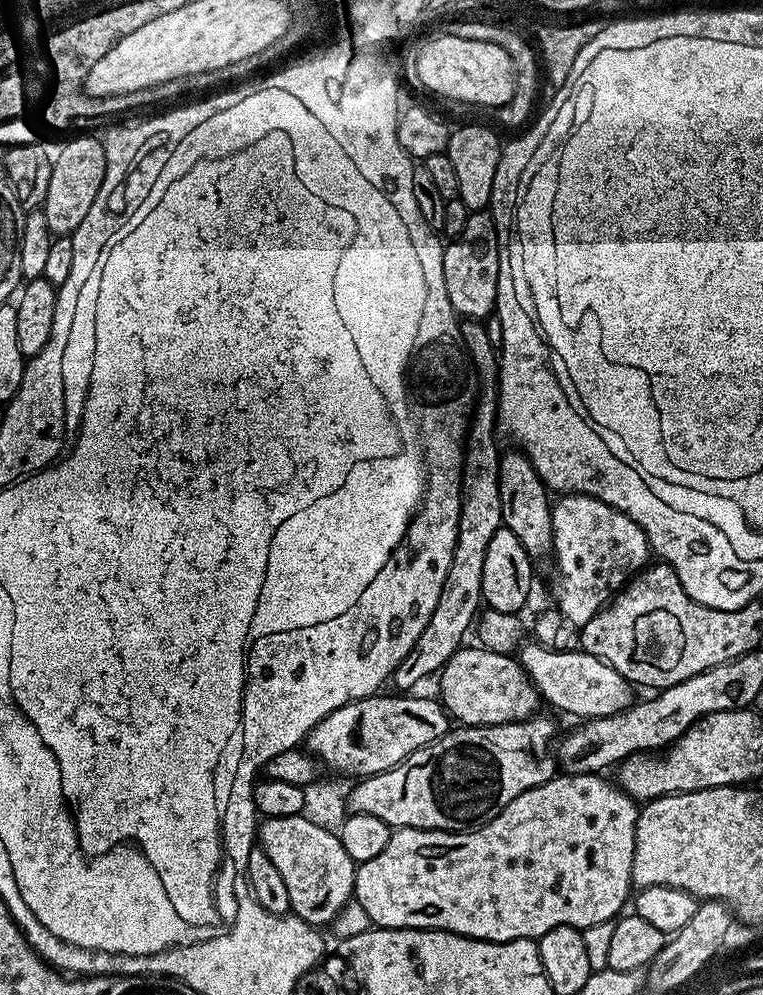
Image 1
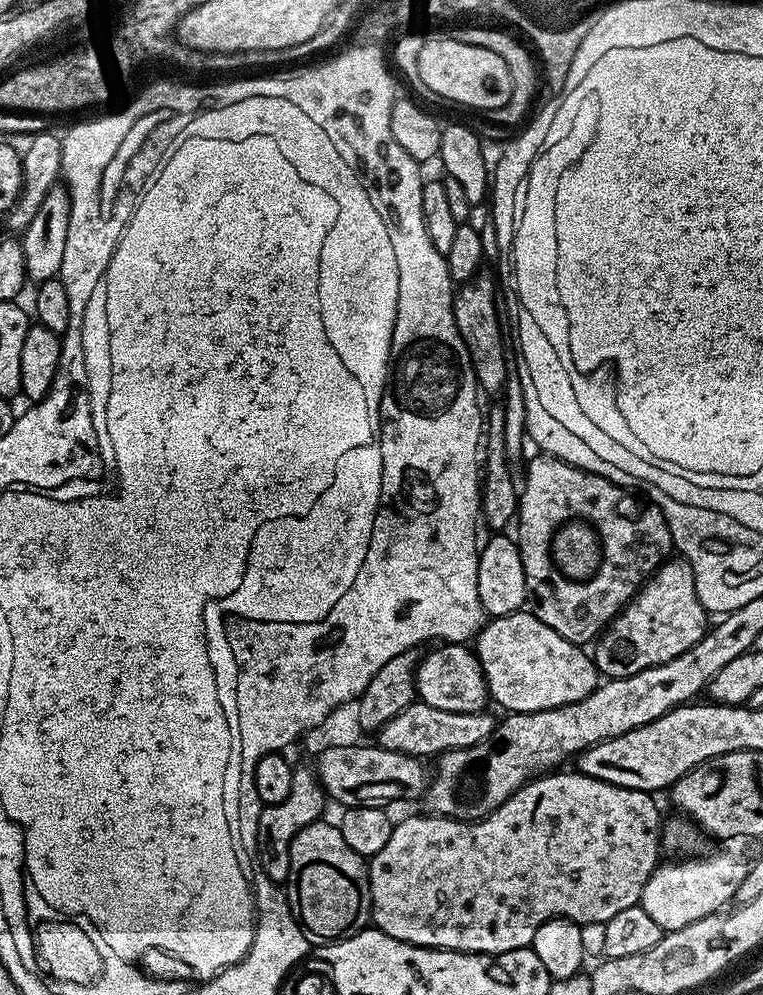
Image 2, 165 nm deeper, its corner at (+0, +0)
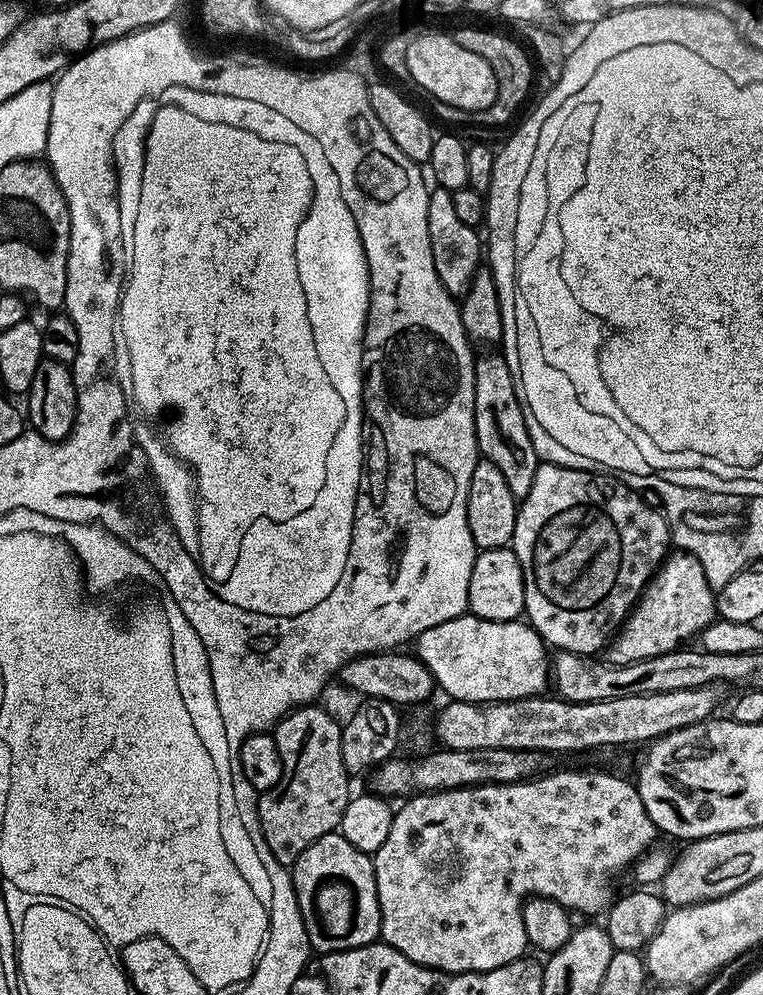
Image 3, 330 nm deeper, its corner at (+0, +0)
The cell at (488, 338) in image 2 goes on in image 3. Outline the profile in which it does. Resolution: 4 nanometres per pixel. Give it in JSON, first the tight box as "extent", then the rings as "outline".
{"extent":[472,351,542,498],"outline":[[[499,351],[485,352],[488,352],[485,356],[477,355],[472,365],[476,446],[483,459],[498,466],[502,478],[506,478],[506,486],[510,486],[510,494],[523,498],[526,494],[530,494],[530,485],[534,483],[536,467],[542,461],[535,452],[534,442],[527,430],[526,418],[510,366]]]}

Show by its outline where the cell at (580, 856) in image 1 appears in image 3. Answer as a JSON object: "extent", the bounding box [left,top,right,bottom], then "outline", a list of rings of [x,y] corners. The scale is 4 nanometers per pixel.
{"extent":[372,768,658,972],"outline":[[[572,768],[569,772],[553,770],[535,780],[526,780],[518,784],[479,784],[473,788],[451,788],[445,792],[426,792],[405,799],[401,808],[395,809],[390,834],[386,842],[372,856],[372,865],[376,875],[378,906],[380,907],[380,936],[383,943],[394,950],[406,954],[410,962],[418,962],[427,968],[439,972],[485,972],[498,966],[521,959],[524,948],[529,947],[526,938],[526,926],[522,922],[524,901],[534,896],[548,896],[564,908],[573,912],[603,913],[613,903],[612,879],[620,871],[636,863],[649,848],[653,847],[658,833],[646,806],[642,806],[640,792],[631,779],[611,776],[608,772],[579,772]]]}

